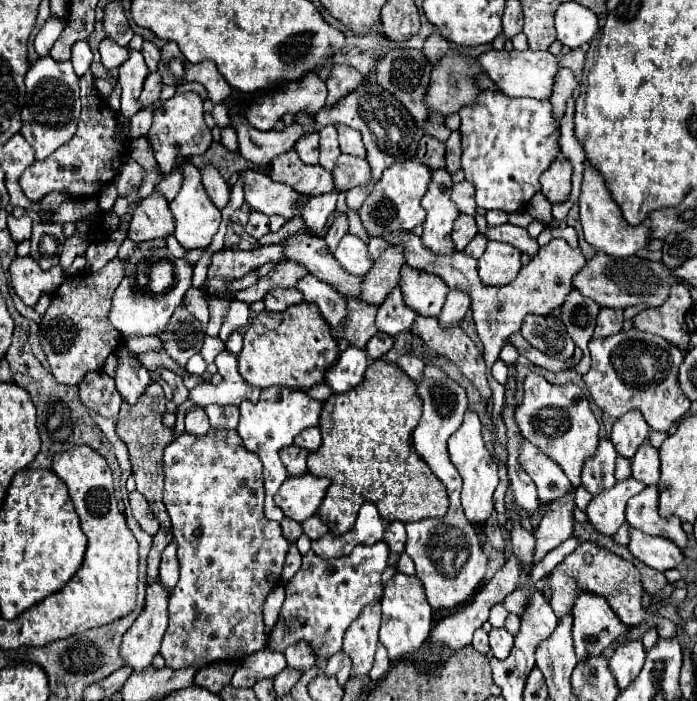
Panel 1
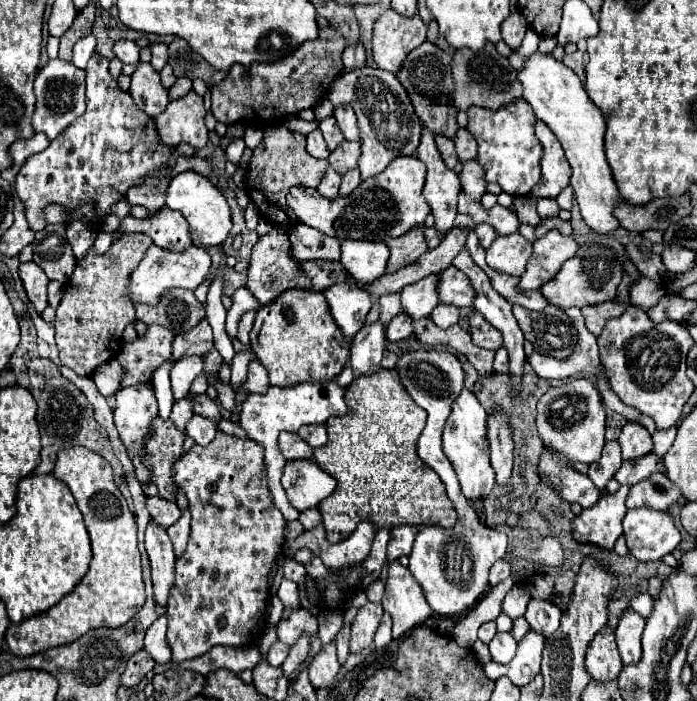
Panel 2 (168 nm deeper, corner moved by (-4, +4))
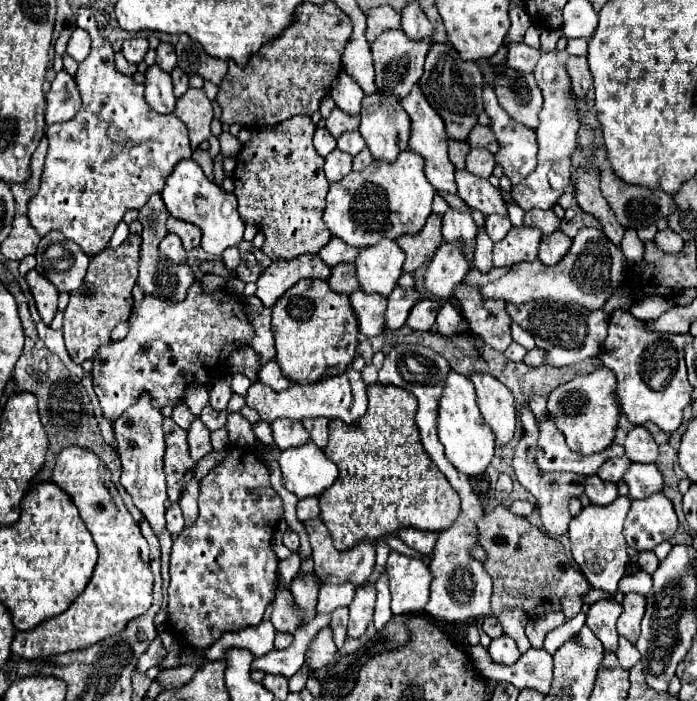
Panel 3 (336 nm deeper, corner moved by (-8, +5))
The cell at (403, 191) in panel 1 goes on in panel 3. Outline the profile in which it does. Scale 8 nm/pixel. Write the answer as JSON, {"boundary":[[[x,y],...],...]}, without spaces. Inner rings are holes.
{"boundary":[[[405,150],[393,164],[371,162],[365,170],[349,172],[341,182],[333,182],[325,198],[323,222],[331,236],[337,236],[351,246],[373,246],[383,238],[395,240],[401,234],[419,232],[431,216],[433,196],[435,188],[431,188],[425,178],[423,158]]]}

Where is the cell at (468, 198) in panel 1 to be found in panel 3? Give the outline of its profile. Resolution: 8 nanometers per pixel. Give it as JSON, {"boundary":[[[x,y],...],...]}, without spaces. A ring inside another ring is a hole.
{"boundary":[[[473,148],[469,154],[467,154],[467,170],[479,178],[489,178],[491,172],[493,172],[493,154],[487,152],[485,148]]]}

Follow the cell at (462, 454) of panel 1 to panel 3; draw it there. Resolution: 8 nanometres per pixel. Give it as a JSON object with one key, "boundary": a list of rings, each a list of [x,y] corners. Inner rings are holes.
{"boundary":[[[451,372],[447,376],[445,390],[439,402],[437,430],[439,430],[439,440],[445,446],[447,460],[459,472],[467,476],[481,476],[489,468],[493,454],[495,454],[495,436],[479,412],[475,388],[467,376],[457,374],[457,372]]]}

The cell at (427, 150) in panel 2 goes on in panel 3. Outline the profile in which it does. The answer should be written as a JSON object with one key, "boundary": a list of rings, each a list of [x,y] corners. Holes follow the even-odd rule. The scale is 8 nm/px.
{"boundary":[[[413,86],[413,90],[409,92],[409,96],[403,98],[403,108],[407,110],[407,114],[411,116],[411,140],[409,140],[409,148],[417,154],[421,154],[425,158],[425,176],[429,180],[429,184],[437,190],[437,192],[449,192],[449,194],[455,194],[457,188],[455,188],[455,178],[453,178],[453,172],[455,172],[455,166],[451,164],[449,156],[447,156],[447,132],[445,132],[445,126],[443,126],[443,120],[441,116],[431,108],[431,104],[427,102],[427,98],[423,96],[423,92]]]}

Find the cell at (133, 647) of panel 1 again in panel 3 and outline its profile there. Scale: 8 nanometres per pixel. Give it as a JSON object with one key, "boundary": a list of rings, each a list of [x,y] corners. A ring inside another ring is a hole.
{"boundary":[[[139,396],[119,420],[115,420],[115,438],[117,438],[117,454],[123,464],[121,484],[127,488],[127,492],[133,498],[133,504],[141,510],[145,520],[151,524],[153,532],[159,536],[159,532],[165,532],[165,474],[163,474],[163,454],[165,454],[165,442],[163,442],[163,414],[159,408],[151,404],[151,396]]]}

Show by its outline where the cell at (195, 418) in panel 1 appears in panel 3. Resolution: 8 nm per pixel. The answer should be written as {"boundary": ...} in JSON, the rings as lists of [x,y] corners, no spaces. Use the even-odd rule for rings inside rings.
{"boundary":[[[197,418],[191,428],[187,430],[189,434],[189,452],[191,452],[191,458],[197,462],[201,460],[205,454],[209,454],[213,448],[211,448],[211,438],[209,438],[209,428]]]}

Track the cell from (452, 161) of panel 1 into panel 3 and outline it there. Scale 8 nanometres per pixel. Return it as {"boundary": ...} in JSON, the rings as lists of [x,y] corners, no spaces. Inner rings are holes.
{"boundary":[[[477,124],[471,130],[471,136],[467,138],[467,142],[469,142],[469,148],[477,146],[477,148],[487,148],[489,152],[497,152],[497,142],[495,142],[495,138],[487,126]]]}

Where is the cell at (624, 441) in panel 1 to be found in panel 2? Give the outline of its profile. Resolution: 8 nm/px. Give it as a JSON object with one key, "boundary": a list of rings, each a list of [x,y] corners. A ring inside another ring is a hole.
{"boundary":[[[627,423],[621,429],[619,443],[621,443],[623,459],[627,459],[627,461],[639,459],[639,457],[651,453],[651,449],[653,449],[653,441],[651,441],[649,431],[637,423]]]}

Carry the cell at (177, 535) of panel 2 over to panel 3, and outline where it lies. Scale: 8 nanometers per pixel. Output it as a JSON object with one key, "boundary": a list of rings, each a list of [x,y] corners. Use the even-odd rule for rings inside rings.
{"boundary":[[[191,480],[179,500],[179,506],[185,516],[185,528],[195,524],[195,520],[197,520],[197,494],[199,494],[199,484],[195,480]]]}

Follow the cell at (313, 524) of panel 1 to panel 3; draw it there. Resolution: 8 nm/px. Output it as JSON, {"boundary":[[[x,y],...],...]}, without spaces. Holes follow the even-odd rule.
{"boundary":[[[313,496],[313,498],[305,498],[305,500],[299,500],[297,504],[297,518],[301,522],[305,520],[313,520],[319,516],[319,500]]]}

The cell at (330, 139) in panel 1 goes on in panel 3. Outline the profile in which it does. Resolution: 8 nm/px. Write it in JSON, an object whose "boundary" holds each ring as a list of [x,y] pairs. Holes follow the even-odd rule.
{"boundary":[[[335,108],[331,112],[331,116],[325,120],[325,128],[331,132],[331,136],[339,138],[343,132],[359,128],[359,116],[349,116],[349,114],[341,112],[339,108]]]}

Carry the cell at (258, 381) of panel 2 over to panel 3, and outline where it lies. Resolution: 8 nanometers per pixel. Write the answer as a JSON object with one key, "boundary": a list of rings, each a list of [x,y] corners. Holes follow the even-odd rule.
{"boundary":[[[271,360],[259,368],[259,382],[271,386],[275,392],[281,392],[289,386],[289,380],[281,374],[281,368],[275,360]]]}

